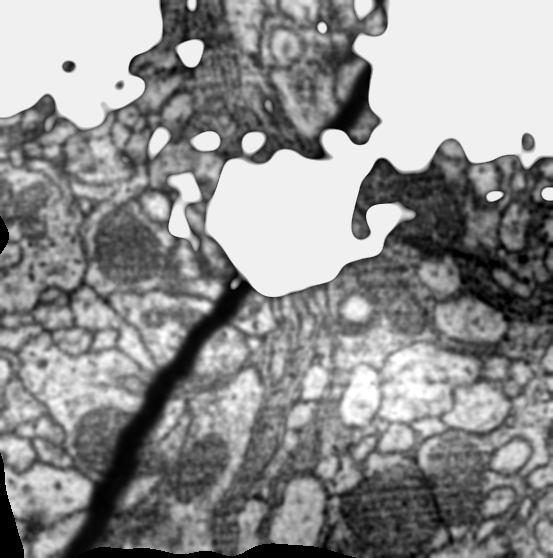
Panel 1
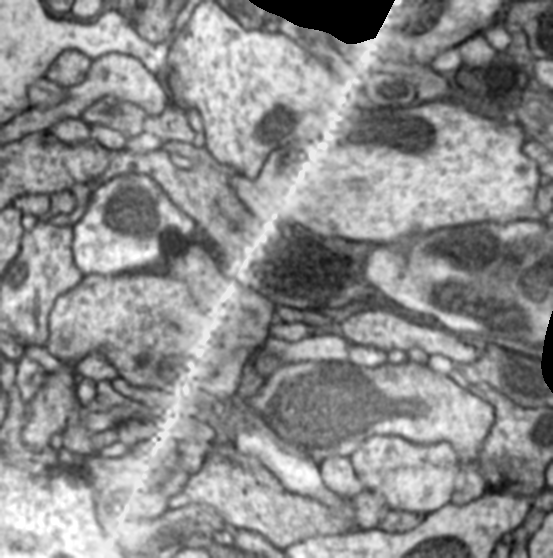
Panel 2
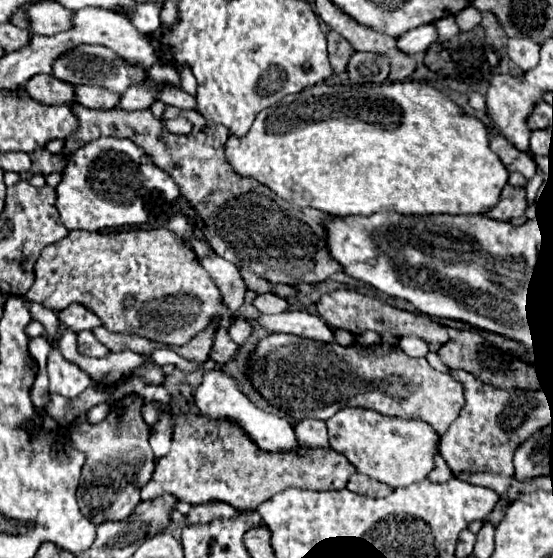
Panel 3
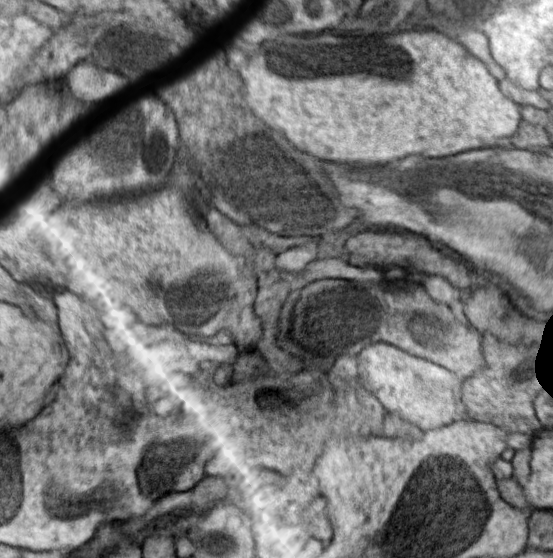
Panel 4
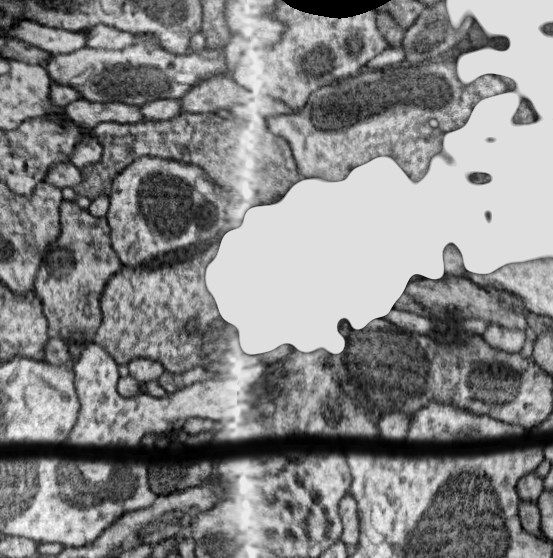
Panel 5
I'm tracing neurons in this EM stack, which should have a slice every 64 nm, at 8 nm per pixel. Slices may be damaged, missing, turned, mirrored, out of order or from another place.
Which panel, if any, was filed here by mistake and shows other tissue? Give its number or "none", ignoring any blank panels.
1

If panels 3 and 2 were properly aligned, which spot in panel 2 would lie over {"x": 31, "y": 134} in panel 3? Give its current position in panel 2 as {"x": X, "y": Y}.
{"x": 54, "y": 175}

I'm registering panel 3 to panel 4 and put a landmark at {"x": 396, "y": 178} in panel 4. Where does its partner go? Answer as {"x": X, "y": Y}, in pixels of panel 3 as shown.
{"x": 368, "y": 229}

